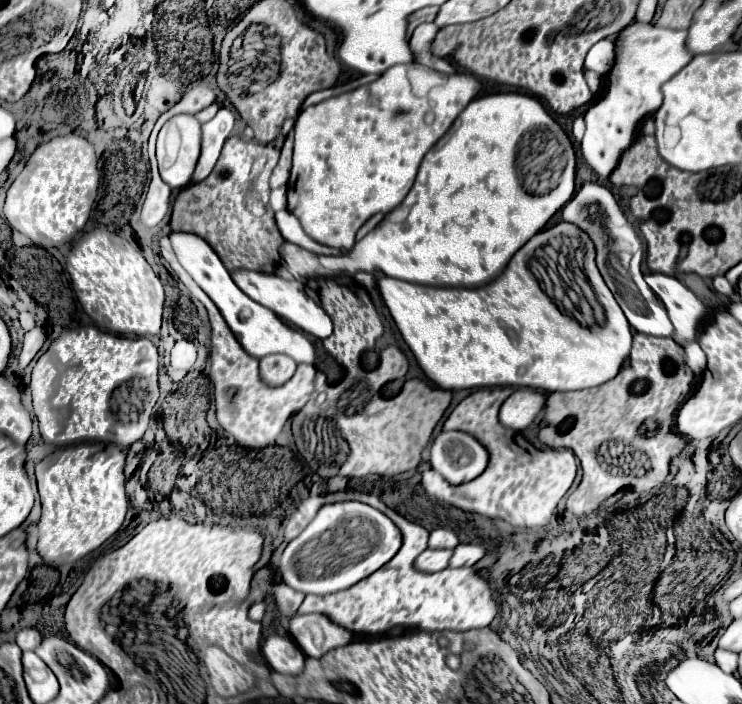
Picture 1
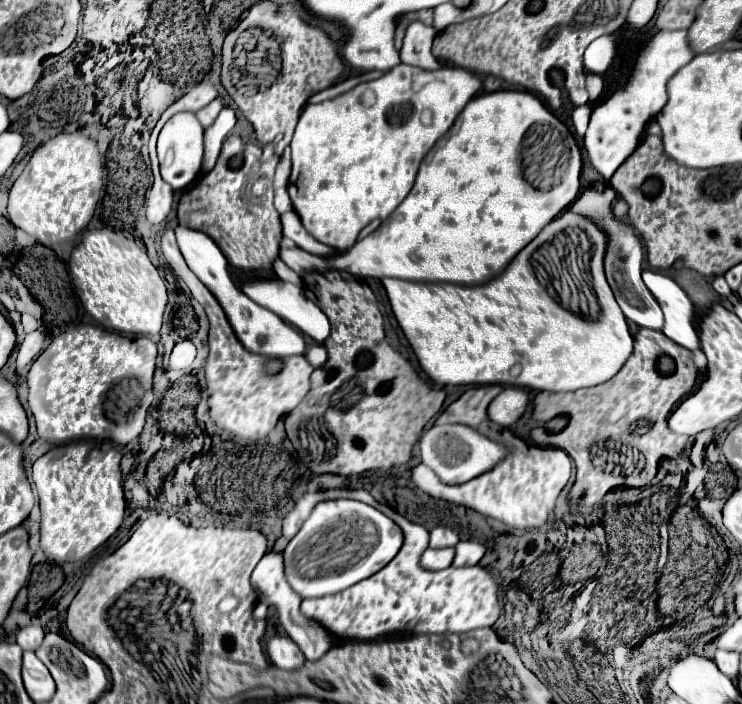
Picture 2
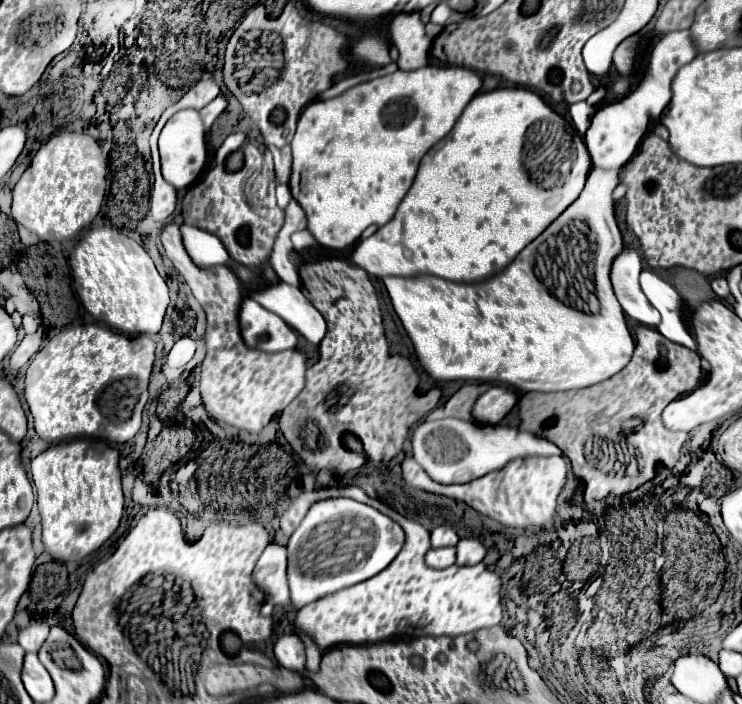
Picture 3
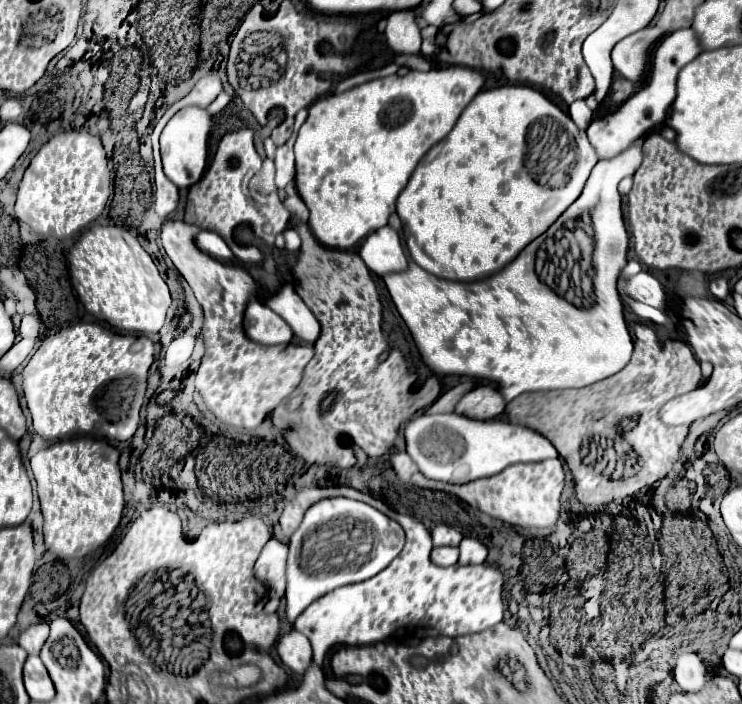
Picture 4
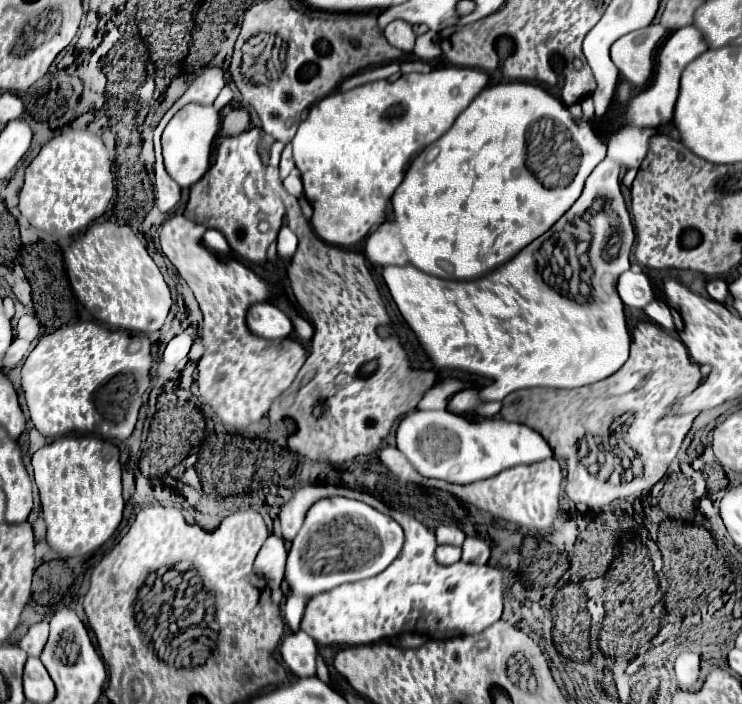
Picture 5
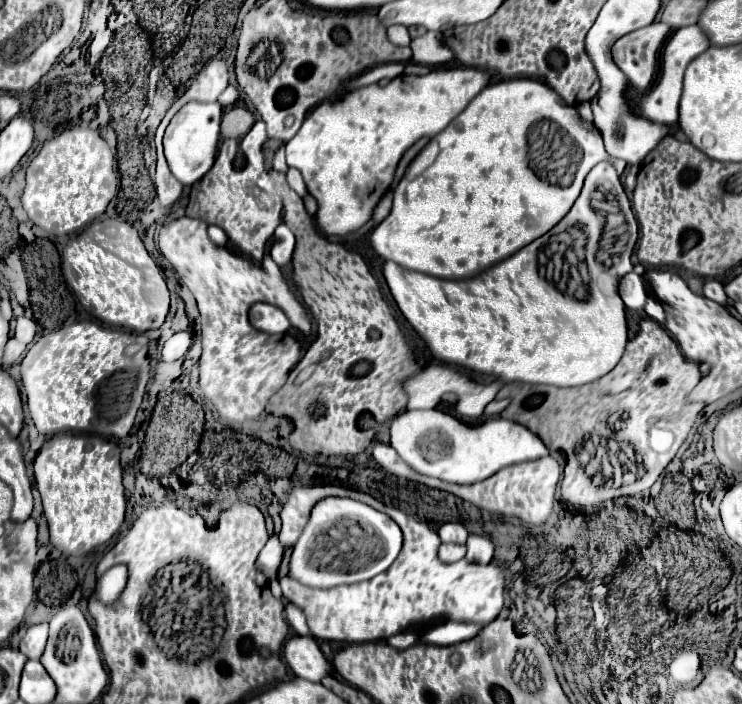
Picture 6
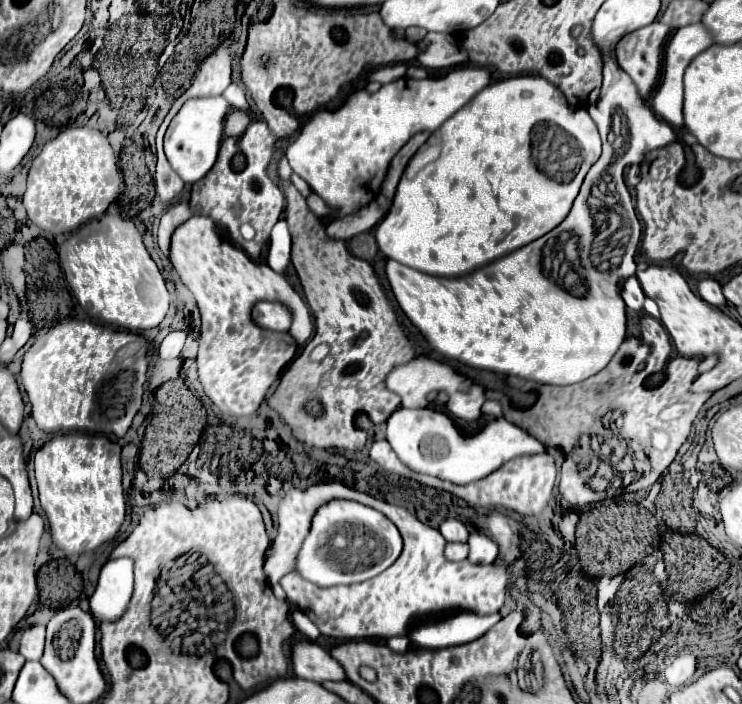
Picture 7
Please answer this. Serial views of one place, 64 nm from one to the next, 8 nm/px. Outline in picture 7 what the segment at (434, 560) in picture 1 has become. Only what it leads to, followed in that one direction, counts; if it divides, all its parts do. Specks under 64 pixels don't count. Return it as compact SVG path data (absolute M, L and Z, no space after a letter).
M448 544L446 550L444 550L444 554L452 562L464 560L464 558L468 558L468 544Z

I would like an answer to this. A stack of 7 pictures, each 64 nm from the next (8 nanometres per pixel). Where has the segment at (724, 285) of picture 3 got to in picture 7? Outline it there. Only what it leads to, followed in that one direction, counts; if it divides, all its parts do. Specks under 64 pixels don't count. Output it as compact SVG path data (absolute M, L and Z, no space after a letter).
M700 278L698 284L696 284L696 288L698 288L698 296L704 302L708 302L708 304L712 304L716 308L722 308L726 304L722 288L720 288L720 284L714 278Z

